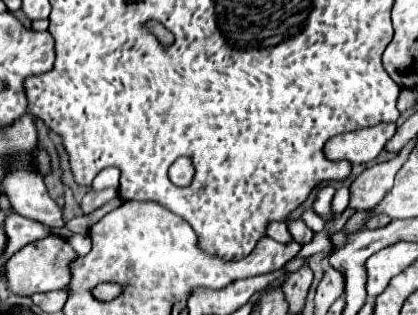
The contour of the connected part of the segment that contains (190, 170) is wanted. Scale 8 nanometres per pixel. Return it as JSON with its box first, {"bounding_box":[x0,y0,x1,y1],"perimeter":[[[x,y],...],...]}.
{"bounding_box":[168,158,194,186],"perimeter":[[[178,158],[168,170],[168,178],[176,186],[188,186],[192,182],[192,176],[194,176],[194,166],[192,166],[190,158]]]}

